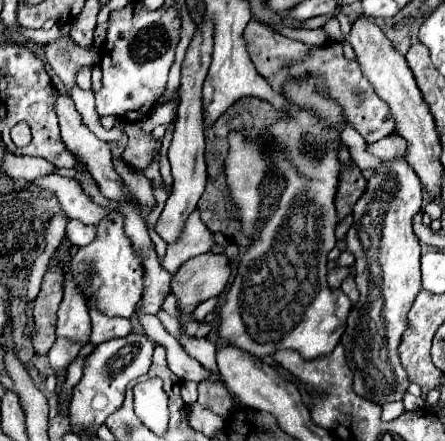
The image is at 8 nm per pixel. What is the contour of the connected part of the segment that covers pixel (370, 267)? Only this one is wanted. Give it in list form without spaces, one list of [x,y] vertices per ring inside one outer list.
[[[403,158],[383,160],[375,168],[375,174],[367,180],[363,196],[357,200],[353,208],[355,222],[347,232],[347,250],[355,254],[355,282],[361,292],[361,298],[347,318],[347,330],[341,338],[341,344],[345,346],[351,368],[355,366],[355,386],[353,386],[355,392],[375,404],[403,400],[409,386],[407,374],[399,362],[397,346],[407,328],[405,318],[411,308],[411,300],[415,300],[417,292],[421,290],[421,270],[419,270],[421,246],[413,232],[413,216],[421,212],[421,202],[423,202],[421,182],[413,172],[413,168]]]

